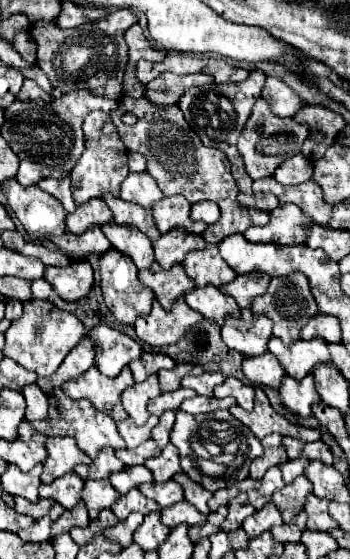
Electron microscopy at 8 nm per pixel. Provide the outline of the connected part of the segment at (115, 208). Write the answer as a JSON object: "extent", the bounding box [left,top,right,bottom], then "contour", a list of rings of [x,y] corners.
{"extent":[103,193,161,241],"contour":[[[103,193],[103,199],[109,205],[115,223],[119,223],[119,225],[133,225],[139,231],[143,231],[151,241],[159,239],[161,233],[157,231],[155,221],[153,221],[153,215],[151,215],[149,209],[143,209],[137,203],[123,201],[123,199],[119,199],[115,195],[109,195],[109,193]]]}

